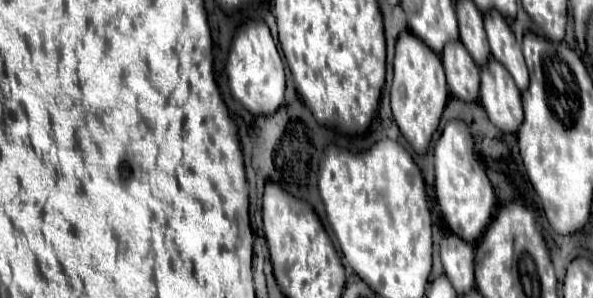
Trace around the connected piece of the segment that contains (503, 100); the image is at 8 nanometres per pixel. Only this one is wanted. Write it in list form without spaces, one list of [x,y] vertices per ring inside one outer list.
[[[495,58],[481,66],[479,102],[487,110],[491,122],[503,132],[517,132],[523,122],[521,92],[511,74]]]

